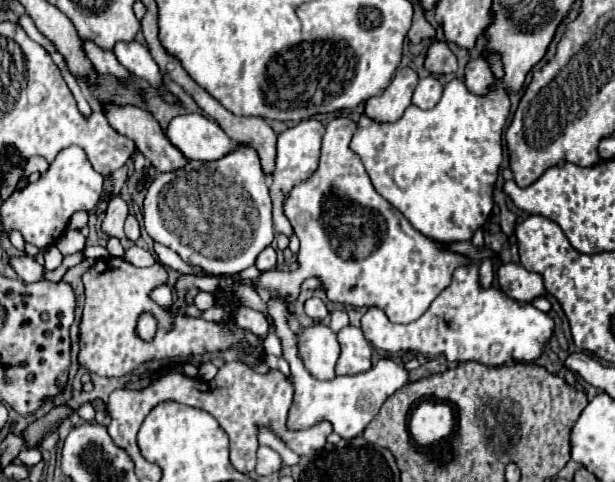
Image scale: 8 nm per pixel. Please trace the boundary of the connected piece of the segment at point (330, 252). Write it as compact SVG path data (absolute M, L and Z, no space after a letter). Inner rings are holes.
M337 117L327 125L323 135L321 147L321 163L313 177L305 183L295 185L289 195L285 197L285 215L293 225L295 235L301 239L301 249L297 253L299 269L293 273L277 273L277 271L263 271L257 277L255 287L259 289L273 289L279 291L291 311L295 315L293 301L299 295L301 283L309 277L317 277L327 293L327 299L341 305L351 305L355 309L363 307L379 307L385 311L391 323L411 323L419 319L433 299L451 285L453 271L461 265L469 265L471 259L467 255L455 253L449 247L421 235L411 227L411 223L389 203L385 201L373 187L361 159L357 153L351 151L349 143L357 131L357 121L349 117Z

